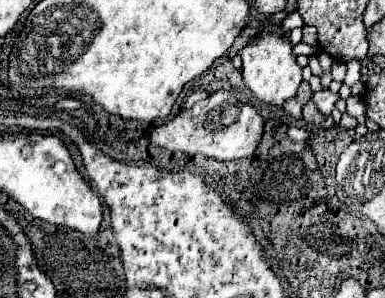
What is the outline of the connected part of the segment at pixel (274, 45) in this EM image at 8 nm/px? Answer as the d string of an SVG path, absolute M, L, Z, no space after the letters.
M262 31L250 45L240 51L242 57L242 77L244 85L262 101L274 107L282 107L286 101L294 99L302 83L302 69L296 63L292 45L286 35Z

